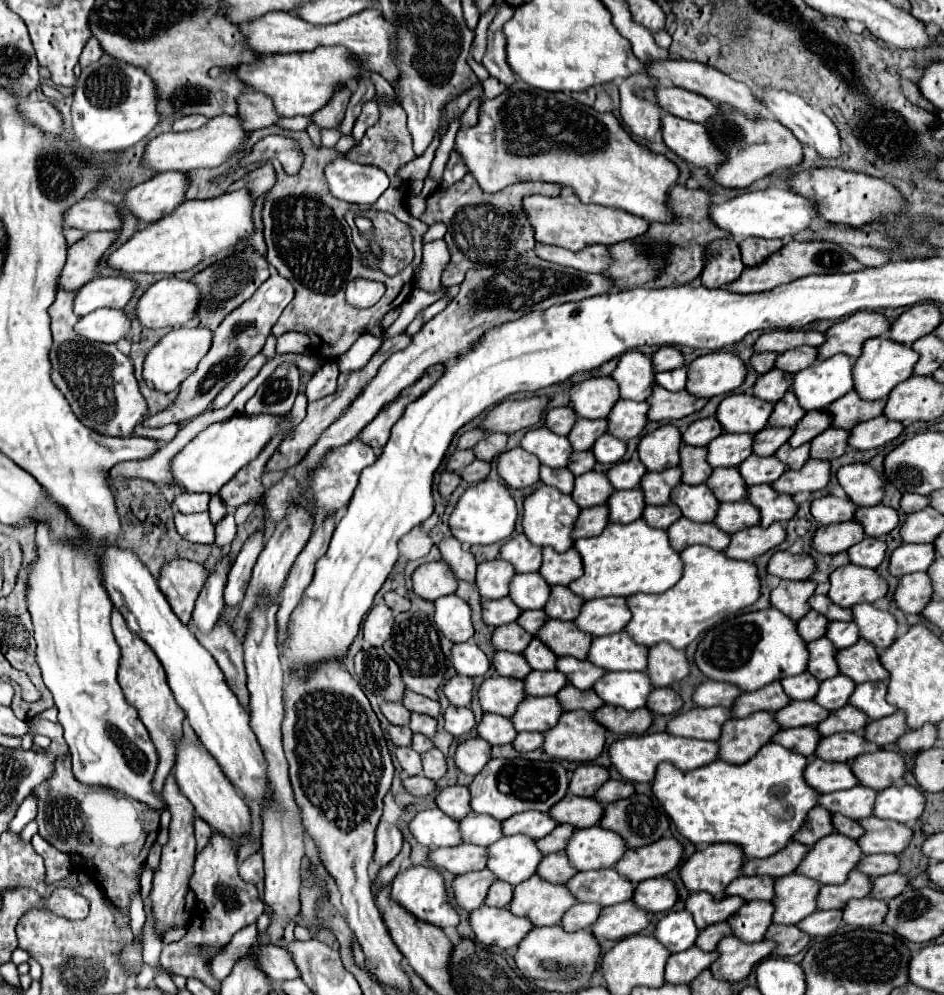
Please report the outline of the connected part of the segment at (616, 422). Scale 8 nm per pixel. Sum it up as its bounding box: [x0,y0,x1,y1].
[607,400,649,442]

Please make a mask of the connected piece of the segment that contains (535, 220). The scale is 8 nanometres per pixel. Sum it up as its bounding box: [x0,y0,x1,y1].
[523,192,649,252]

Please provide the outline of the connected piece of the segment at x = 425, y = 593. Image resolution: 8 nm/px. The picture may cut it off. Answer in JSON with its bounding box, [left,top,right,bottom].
[413,562,457,602]

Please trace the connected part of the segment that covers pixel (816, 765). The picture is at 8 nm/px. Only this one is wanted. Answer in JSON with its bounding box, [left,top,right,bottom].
[805,758,857,792]

